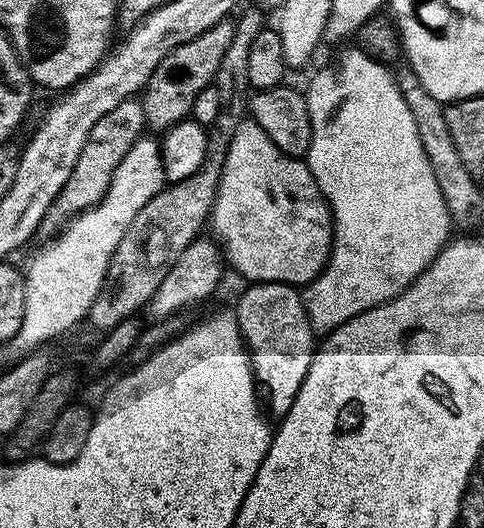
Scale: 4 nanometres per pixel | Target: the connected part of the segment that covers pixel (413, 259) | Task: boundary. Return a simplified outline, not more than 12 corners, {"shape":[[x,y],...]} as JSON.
{"shape":[[360,47],[309,84],[333,217],[314,333],[419,279],[449,211],[392,71]]}

